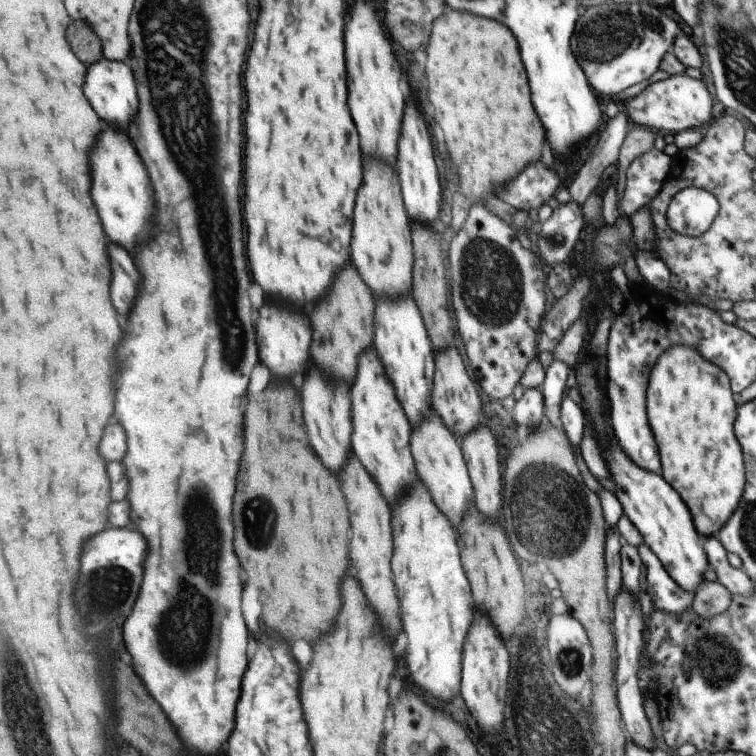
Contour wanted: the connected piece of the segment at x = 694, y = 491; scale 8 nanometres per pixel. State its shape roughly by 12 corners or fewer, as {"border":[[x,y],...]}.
{"border":[[673,346],[649,374],[661,476],[717,536],[745,488],[727,374]]}

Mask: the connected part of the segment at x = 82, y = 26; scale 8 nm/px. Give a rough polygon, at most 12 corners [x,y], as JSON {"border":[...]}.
{"border":[[87,22],[69,26],[69,44],[85,64],[103,60],[103,40]]}

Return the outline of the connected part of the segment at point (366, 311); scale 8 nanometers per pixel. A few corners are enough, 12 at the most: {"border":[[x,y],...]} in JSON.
{"border":[[349,264],[311,308],[311,358],[353,384],[373,300]]}

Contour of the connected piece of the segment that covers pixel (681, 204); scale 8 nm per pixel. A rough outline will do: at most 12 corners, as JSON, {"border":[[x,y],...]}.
{"border":[[685,188],[667,208],[667,224],[689,238],[703,236],[719,200]]}

